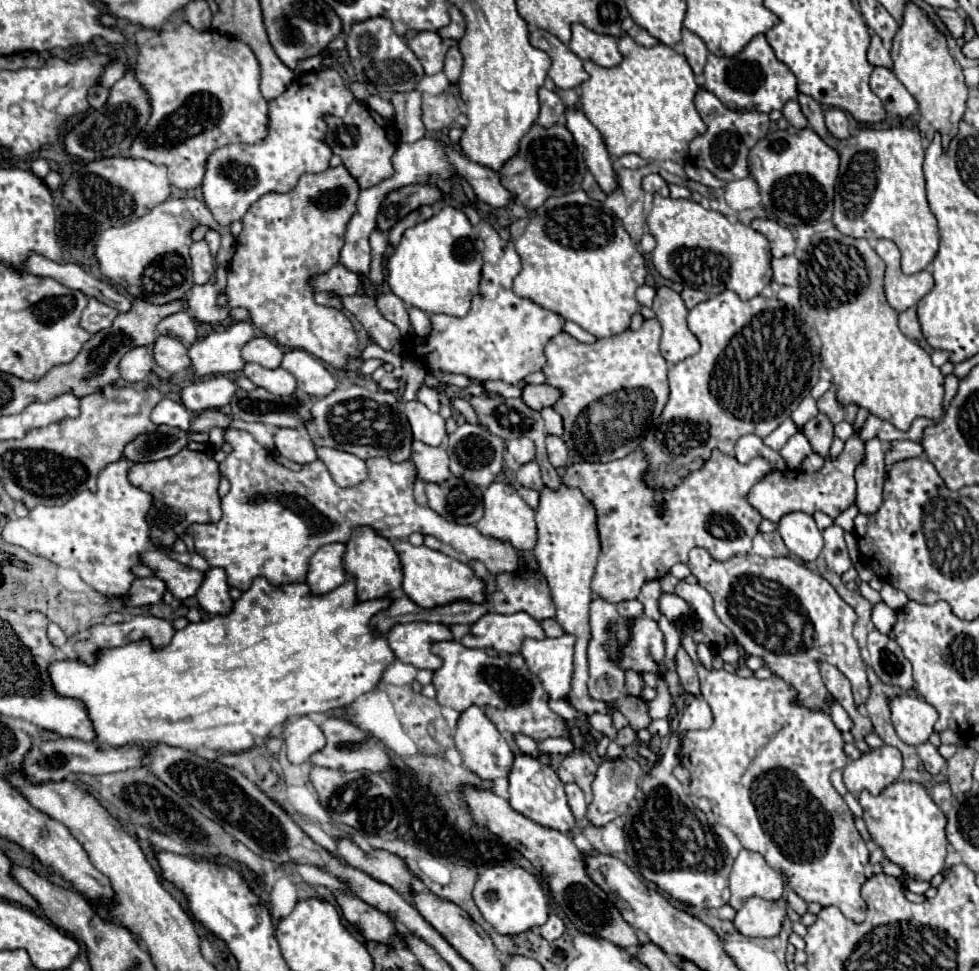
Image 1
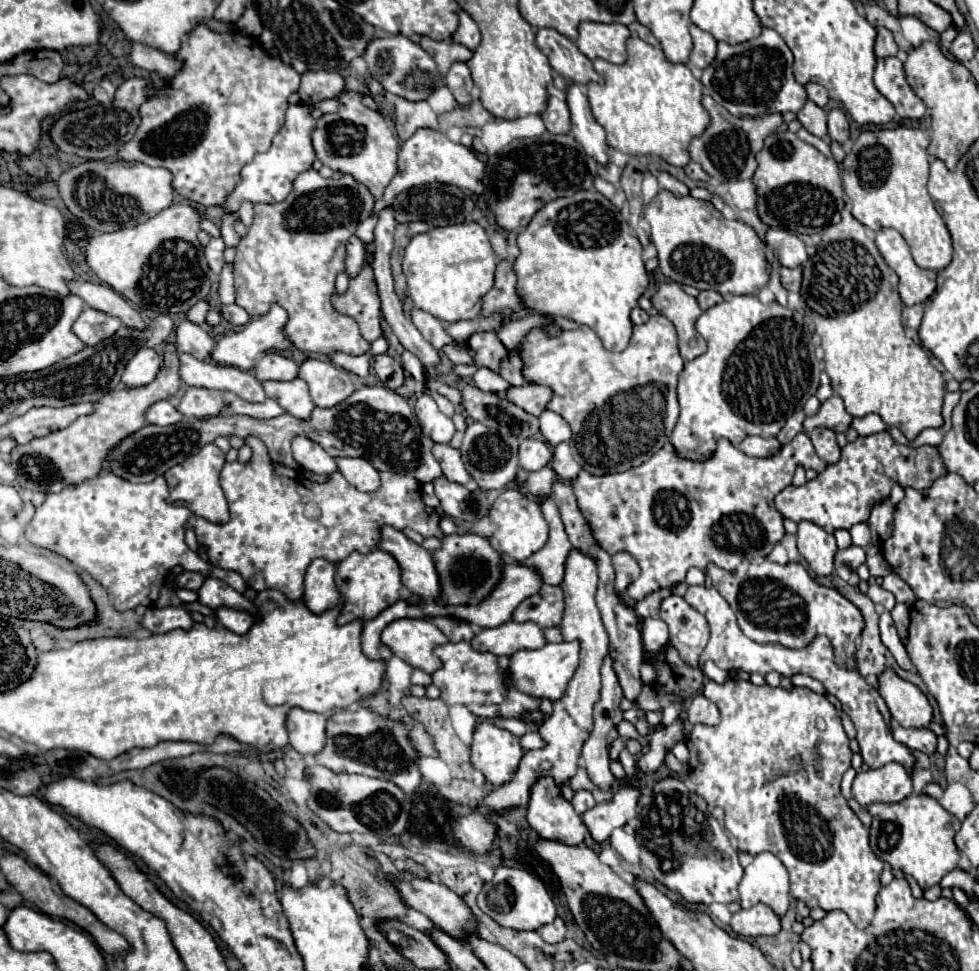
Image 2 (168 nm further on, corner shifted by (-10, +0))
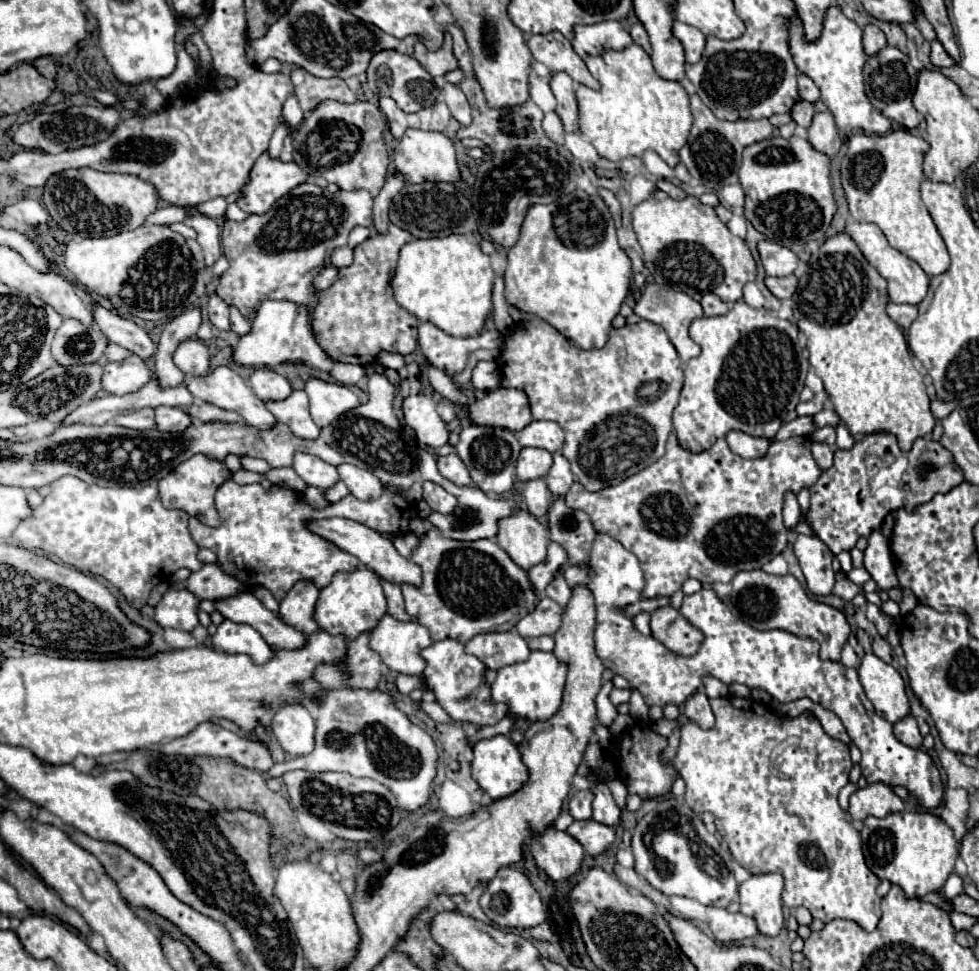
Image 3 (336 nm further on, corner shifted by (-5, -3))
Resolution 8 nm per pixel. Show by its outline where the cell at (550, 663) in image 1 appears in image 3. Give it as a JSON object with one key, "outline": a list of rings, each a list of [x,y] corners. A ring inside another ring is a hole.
{"outline":[[[531,651],[527,661],[513,663],[513,665],[497,671],[497,679],[491,685],[491,701],[505,703],[509,709],[509,715],[515,715],[517,719],[525,719],[525,721],[533,721],[533,723],[547,721],[561,707],[565,675],[567,675],[565,663],[561,663],[553,653]]]}

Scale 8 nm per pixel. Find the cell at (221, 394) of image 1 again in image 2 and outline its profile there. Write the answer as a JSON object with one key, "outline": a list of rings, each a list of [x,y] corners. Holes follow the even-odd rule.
{"outline":[[[188,388],[184,396],[178,402],[178,410],[190,418],[208,418],[208,416],[218,416],[224,412],[228,406],[226,392],[220,390],[208,390],[208,388]]]}

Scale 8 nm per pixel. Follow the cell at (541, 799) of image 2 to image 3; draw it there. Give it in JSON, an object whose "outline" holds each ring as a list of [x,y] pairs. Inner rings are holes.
{"outline":[[[547,827],[545,835],[533,835],[529,839],[529,851],[535,857],[539,869],[555,883],[571,879],[583,863],[583,847],[565,831],[555,831]]]}

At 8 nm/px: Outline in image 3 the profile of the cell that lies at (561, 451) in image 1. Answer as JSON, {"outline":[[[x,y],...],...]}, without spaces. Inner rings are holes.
{"outline":[[[555,453],[553,459],[555,461],[553,461],[553,467],[549,469],[549,473],[545,477],[545,483],[555,497],[563,497],[569,491],[569,487],[575,483],[575,477],[569,469],[569,461],[561,453]]]}

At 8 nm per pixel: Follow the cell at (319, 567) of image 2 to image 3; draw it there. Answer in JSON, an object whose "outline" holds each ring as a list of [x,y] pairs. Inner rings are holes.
{"outline":[[[297,583],[279,603],[279,619],[301,631],[301,633],[313,633],[317,627],[317,623],[313,621],[313,611],[315,611],[315,603],[319,597],[319,589],[313,587],[313,583]]]}

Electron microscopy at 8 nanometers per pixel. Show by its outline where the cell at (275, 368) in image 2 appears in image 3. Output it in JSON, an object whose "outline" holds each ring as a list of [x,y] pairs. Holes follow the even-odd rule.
{"outline":[[[265,369],[255,371],[249,379],[249,385],[261,401],[283,401],[293,391],[285,377],[273,373],[273,371],[265,371]]]}

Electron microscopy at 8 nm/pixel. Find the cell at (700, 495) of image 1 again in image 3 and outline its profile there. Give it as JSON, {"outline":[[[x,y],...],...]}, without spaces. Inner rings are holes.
{"outline":[[[669,435],[667,451],[661,459],[649,465],[645,471],[621,481],[615,487],[607,487],[599,493],[589,493],[581,483],[573,483],[565,495],[567,505],[585,511],[599,533],[607,533],[617,539],[627,551],[633,551],[645,573],[643,599],[671,597],[693,577],[701,583],[729,583],[739,571],[761,569],[773,557],[787,547],[787,529],[783,525],[783,501],[785,493],[799,493],[803,487],[813,487],[821,469],[811,455],[809,437],[789,437],[769,445],[765,457],[743,459],[735,455],[725,439],[717,439],[715,445],[701,453],[683,449],[675,437]]]}

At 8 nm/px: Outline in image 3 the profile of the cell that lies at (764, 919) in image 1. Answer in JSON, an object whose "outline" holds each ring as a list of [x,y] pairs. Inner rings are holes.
{"outline":[[[707,907],[707,919],[709,919],[711,933],[721,943],[741,941],[745,937],[757,935],[757,925],[753,923],[753,919],[741,913],[729,913],[727,909]]]}

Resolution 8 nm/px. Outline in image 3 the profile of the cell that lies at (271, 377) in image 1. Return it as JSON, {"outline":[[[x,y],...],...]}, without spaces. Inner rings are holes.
{"outline":[[[293,391],[289,399],[283,399],[281,403],[267,403],[267,407],[279,423],[287,425],[293,431],[295,437],[299,439],[319,437],[319,427],[313,423],[309,415],[309,399],[305,391]]]}

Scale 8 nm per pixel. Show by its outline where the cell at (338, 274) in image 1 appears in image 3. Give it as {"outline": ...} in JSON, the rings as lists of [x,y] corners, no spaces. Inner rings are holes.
{"outline":[[[337,247],[331,253],[331,265],[341,269],[341,267],[349,267],[353,263],[353,249],[351,247]]]}

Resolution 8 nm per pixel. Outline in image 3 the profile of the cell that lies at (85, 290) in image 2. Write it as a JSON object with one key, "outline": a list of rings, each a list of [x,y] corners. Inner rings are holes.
{"outline":[[[93,305],[93,317],[95,317],[95,325],[105,333],[105,337],[131,351],[133,355],[141,357],[143,361],[147,361],[153,353],[155,353],[155,345],[149,337],[149,333],[145,329],[141,329],[135,321],[131,319],[123,319],[107,309],[103,309],[101,305]]]}

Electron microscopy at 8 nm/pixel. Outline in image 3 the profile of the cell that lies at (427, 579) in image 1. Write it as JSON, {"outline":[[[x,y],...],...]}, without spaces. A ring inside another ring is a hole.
{"outline":[[[341,517],[317,519],[317,521],[313,519],[313,521],[307,523],[307,529],[311,533],[327,539],[335,547],[339,547],[341,551],[357,557],[367,569],[371,569],[373,573],[377,573],[383,579],[389,579],[391,583],[413,583],[413,585],[421,585],[421,569],[415,563],[411,563],[405,557],[401,557],[397,553],[397,549],[393,547],[393,543],[387,537],[379,535],[377,531],[369,529],[363,523],[357,523],[357,521],[351,521],[351,519],[341,519]]]}

